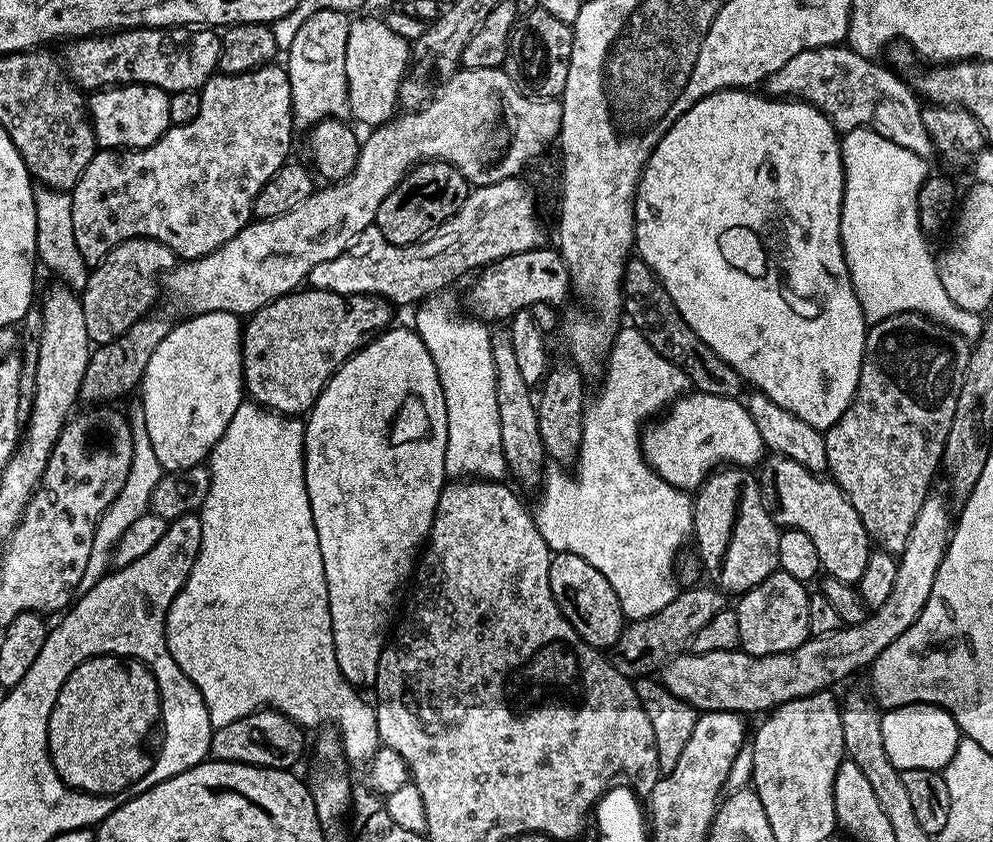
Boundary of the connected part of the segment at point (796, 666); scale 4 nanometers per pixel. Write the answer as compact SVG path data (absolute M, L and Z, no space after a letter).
M929 494L924 500L922 510L918 510L918 518L914 522L914 526L910 530L910 538L906 542L906 550L899 553L898 563L896 565L896 577L894 578L894 590L890 590L890 598L886 598L886 602L882 607L875 609L871 614L865 615L863 622L860 624L853 624L851 626L841 626L836 632L828 633L825 636L818 636L815 638L809 638L805 640L802 646L798 646L792 652L783 652L782 654L774 654L773 656L751 656L749 652L743 650L737 650L731 648L730 650L714 650L710 654L681 654L679 656L673 656L671 660L667 661L663 665L662 683L666 691L670 694L674 694L674 698L682 698L682 702L686 702L692 708L699 710L700 712L739 712L741 714L749 714L748 712L764 712L767 713L769 710L775 710L780 705L790 702L791 700L801 700L803 696L812 696L815 692L823 692L831 689L831 684L836 684L839 680L847 678L851 672L856 672L859 668L864 669L871 665L873 660L876 660L878 654L882 654L882 650L886 650L895 642L898 637L907 630L913 622L922 614L922 610L926 606L926 602L930 598L930 590L934 586L934 578L936 577L936 571L938 566L942 562L944 557L944 550L946 547L946 528L944 532L944 516L940 513L940 500L936 497L936 494Z

